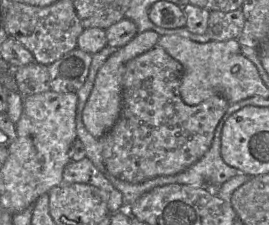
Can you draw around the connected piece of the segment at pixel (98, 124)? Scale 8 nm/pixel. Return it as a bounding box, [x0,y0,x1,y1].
[82,31,161,139]

